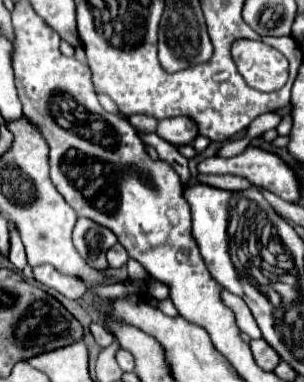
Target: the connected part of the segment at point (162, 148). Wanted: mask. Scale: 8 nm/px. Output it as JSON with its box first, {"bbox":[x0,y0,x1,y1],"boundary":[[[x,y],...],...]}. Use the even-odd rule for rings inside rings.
{"bbox":[140,133,191,186],"boundary":[[[140,133],[142,141],[146,145],[154,147],[161,160],[168,162],[180,176],[183,186],[189,185],[191,176],[188,168],[188,159],[179,153],[177,147],[161,139],[156,133]]]}

